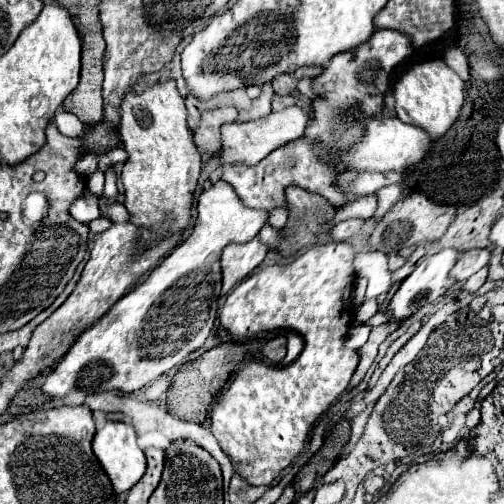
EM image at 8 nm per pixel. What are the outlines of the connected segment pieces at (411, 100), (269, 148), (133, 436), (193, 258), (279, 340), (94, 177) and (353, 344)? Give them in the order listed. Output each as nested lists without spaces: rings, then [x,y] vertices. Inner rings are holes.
[[[429,60],[429,62],[415,64],[395,84],[393,96],[395,96],[397,118],[401,122],[423,128],[431,140],[439,140],[453,126],[465,100],[463,80],[455,72],[451,72],[451,68],[443,64],[443,60]]]
[[[293,104],[289,108],[283,108],[279,112],[271,112],[263,118],[257,120],[249,120],[249,122],[229,122],[221,128],[221,146],[223,146],[223,154],[221,154],[221,162],[223,164],[247,164],[253,166],[257,162],[261,162],[267,154],[271,154],[273,150],[277,150],[279,146],[285,146],[287,142],[293,142],[297,138],[301,138],[305,132],[305,128],[311,124],[311,114],[307,110],[303,110],[301,106]]]
[[[105,422],[93,438],[93,452],[115,484],[115,492],[127,492],[145,474],[145,454],[137,446],[137,432],[127,422]]]
[[[223,180],[205,190],[197,200],[197,220],[191,236],[183,240],[139,286],[125,294],[101,320],[97,320],[97,324],[93,324],[89,330],[81,334],[81,338],[77,338],[71,350],[63,356],[63,360],[53,368],[53,372],[43,382],[43,394],[59,398],[75,390],[95,394],[113,388],[123,392],[135,392],[151,384],[161,374],[185,364],[189,360],[189,354],[205,344],[217,318],[217,298],[221,290],[221,250],[231,242],[243,244],[247,240],[253,240],[259,234],[259,230],[267,224],[267,218],[269,210],[253,210],[245,206],[233,190],[233,186]]]
[[[277,336],[277,338],[269,340],[269,342],[265,342],[265,344],[263,344],[263,348],[259,348],[259,352],[261,352],[267,360],[271,360],[271,362],[279,364],[279,362],[285,358],[285,354],[287,354],[285,338],[283,338],[283,336]]]
[[[95,172],[87,178],[87,190],[95,196],[103,194],[103,172]]]
[[[357,326],[357,328],[353,328],[353,330],[347,334],[345,346],[347,346],[347,348],[361,348],[361,346],[367,342],[369,332],[371,332],[369,326]]]

